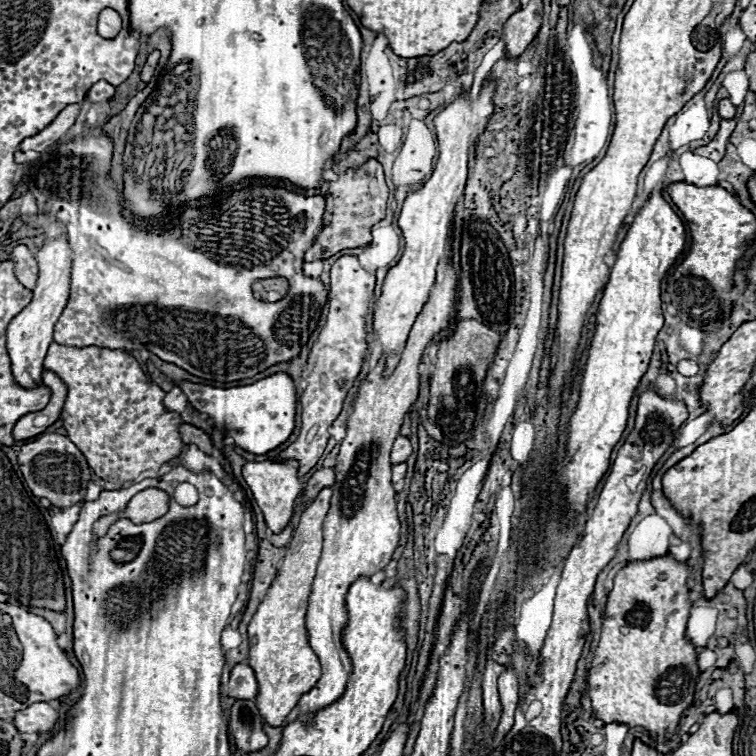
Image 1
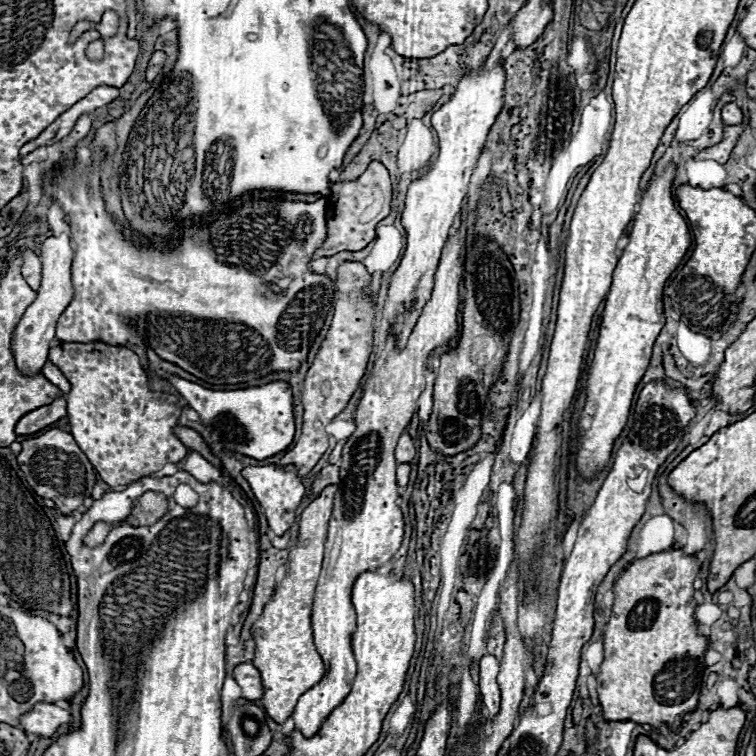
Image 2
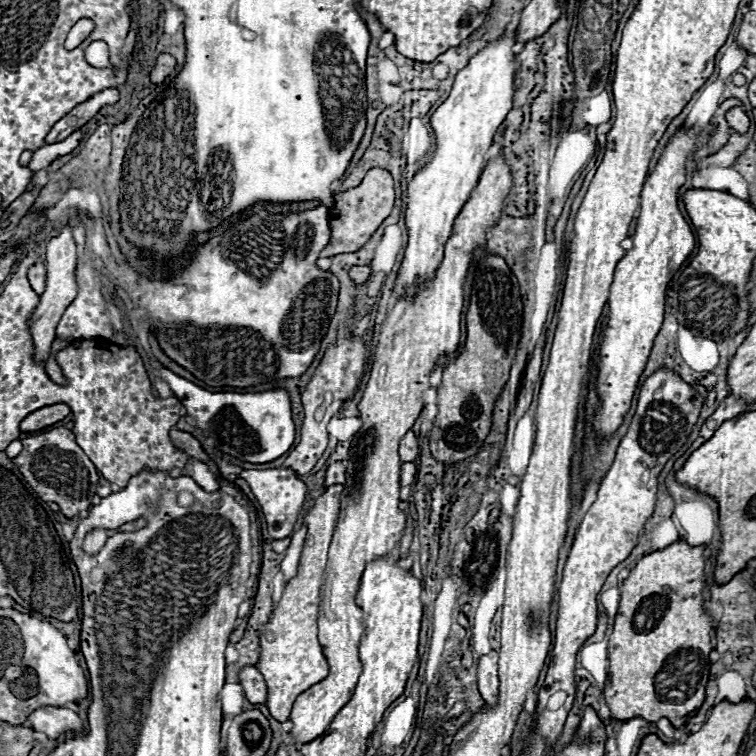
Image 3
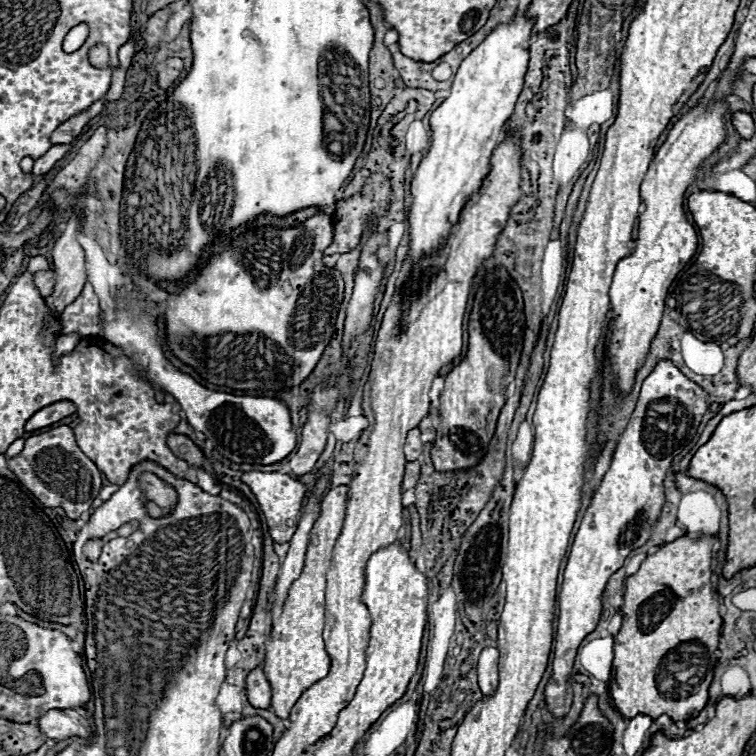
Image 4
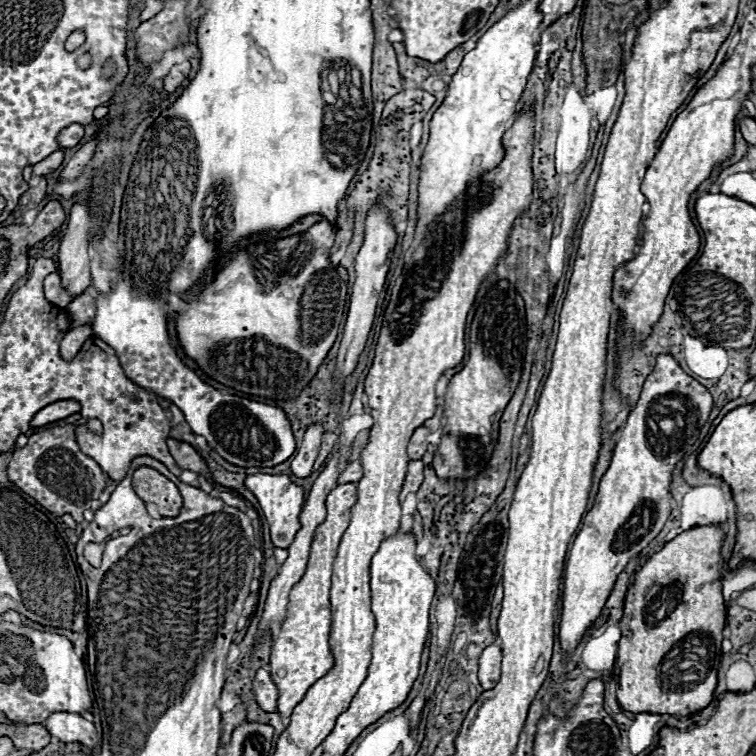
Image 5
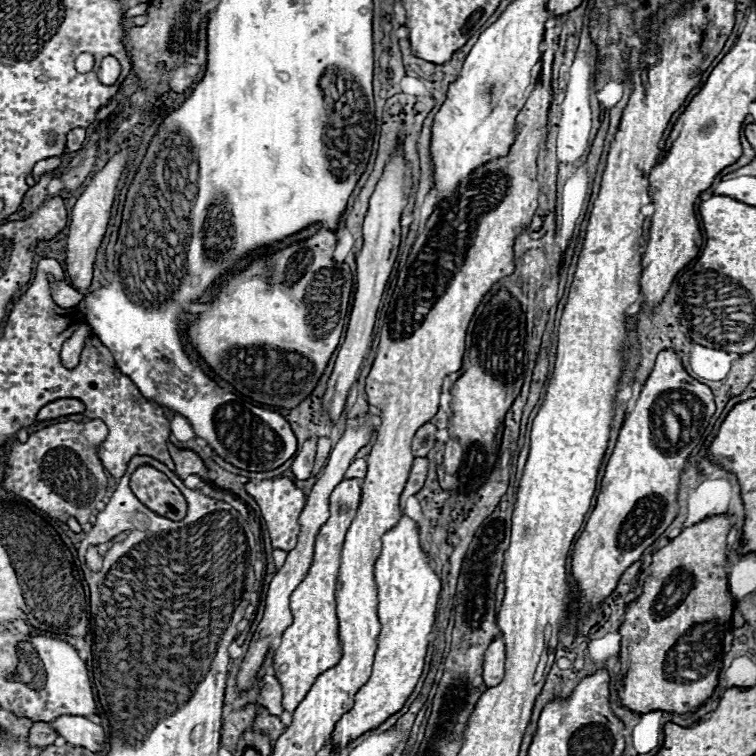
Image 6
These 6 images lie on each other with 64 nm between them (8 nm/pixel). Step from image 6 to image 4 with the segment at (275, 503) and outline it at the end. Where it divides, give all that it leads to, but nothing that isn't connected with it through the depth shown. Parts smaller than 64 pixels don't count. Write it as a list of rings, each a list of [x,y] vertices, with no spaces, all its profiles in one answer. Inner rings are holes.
[[[246,472],[242,476],[242,482],[250,486],[250,490],[254,492],[258,504],[260,504],[263,512],[270,536],[274,542],[282,544],[282,542],[290,542],[296,526],[298,526],[298,516],[300,516],[300,508],[302,508],[302,500],[306,496],[306,486],[298,480],[294,480],[288,474],[282,472]]]

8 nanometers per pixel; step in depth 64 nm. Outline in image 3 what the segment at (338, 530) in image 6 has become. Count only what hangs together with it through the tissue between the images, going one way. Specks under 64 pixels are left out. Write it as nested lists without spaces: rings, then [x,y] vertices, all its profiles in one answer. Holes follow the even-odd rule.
[[[334,484],[326,488],[326,492],[308,510],[304,518],[308,524],[308,534],[306,534],[298,574],[286,584],[280,604],[272,612],[268,624],[260,630],[262,654],[256,668],[262,672],[268,686],[266,706],[278,722],[286,722],[298,694],[314,686],[314,682],[320,682],[322,678],[326,678],[330,670],[318,640],[318,610],[320,610],[320,588],[322,588],[324,570],[328,564],[328,548],[330,548],[334,526],[340,514],[342,490],[344,490],[342,484]]]

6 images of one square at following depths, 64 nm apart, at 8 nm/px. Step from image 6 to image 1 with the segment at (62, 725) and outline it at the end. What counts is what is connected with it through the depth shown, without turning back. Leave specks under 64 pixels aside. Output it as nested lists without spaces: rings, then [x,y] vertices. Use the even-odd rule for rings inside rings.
[[[36,702],[14,716],[14,726],[20,732],[38,734],[38,732],[52,732],[60,720],[62,714],[56,708],[52,708],[46,702]]]

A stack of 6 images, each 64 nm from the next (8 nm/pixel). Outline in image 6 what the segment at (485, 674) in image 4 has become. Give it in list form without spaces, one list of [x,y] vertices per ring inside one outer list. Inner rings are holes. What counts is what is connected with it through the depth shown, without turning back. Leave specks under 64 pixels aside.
[[[496,638],[490,648],[486,650],[484,658],[484,682],[486,686],[496,686],[504,678],[504,660],[506,660],[506,648],[504,640]]]

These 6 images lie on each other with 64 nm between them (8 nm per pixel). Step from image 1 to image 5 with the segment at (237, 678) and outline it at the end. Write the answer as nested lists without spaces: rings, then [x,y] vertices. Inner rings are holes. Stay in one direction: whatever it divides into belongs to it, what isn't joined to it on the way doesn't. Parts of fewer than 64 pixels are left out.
[[[260,668],[256,678],[254,678],[254,694],[256,694],[256,702],[260,704],[262,710],[278,712],[278,706],[276,706],[276,702],[278,702],[278,688],[276,688],[272,676],[264,668]]]

